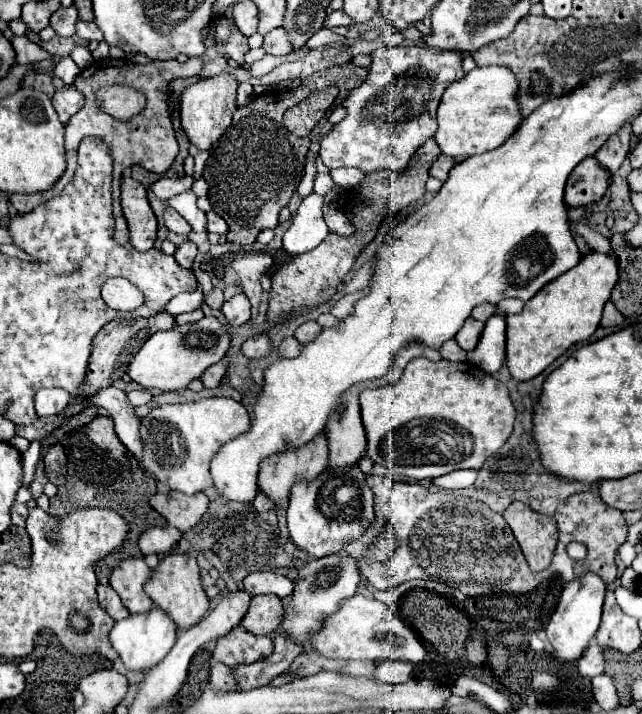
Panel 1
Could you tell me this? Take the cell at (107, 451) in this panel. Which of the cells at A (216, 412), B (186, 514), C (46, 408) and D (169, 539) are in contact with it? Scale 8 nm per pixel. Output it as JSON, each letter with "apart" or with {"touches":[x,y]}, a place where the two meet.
{"A":{"touches":[148,472]},"B":{"touches":[155,509]},"C":"apart","D":{"touches":[142,532]}}

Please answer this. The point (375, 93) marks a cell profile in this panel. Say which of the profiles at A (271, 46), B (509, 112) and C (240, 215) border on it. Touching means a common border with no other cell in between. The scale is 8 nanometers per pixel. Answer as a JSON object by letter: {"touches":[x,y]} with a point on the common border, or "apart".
{"A":"apart","B":{"touches":[439,103]},"C":{"touches":[356,86]}}

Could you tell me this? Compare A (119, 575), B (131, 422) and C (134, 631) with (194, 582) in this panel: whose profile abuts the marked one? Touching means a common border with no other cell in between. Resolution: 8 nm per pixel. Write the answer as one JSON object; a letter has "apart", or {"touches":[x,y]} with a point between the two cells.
{"A":{"touches":[146,592]},"B":"apart","C":{"touches":[168,615]}}

